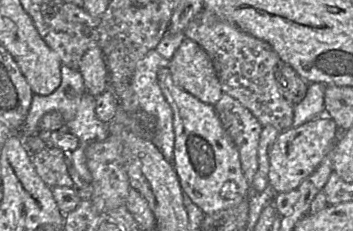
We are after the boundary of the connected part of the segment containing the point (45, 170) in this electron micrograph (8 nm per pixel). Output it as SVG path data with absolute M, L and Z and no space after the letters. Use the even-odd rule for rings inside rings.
M49 146L37 152L31 152L32 164L43 182L50 188L57 186L73 187L69 175L70 156L58 147Z

